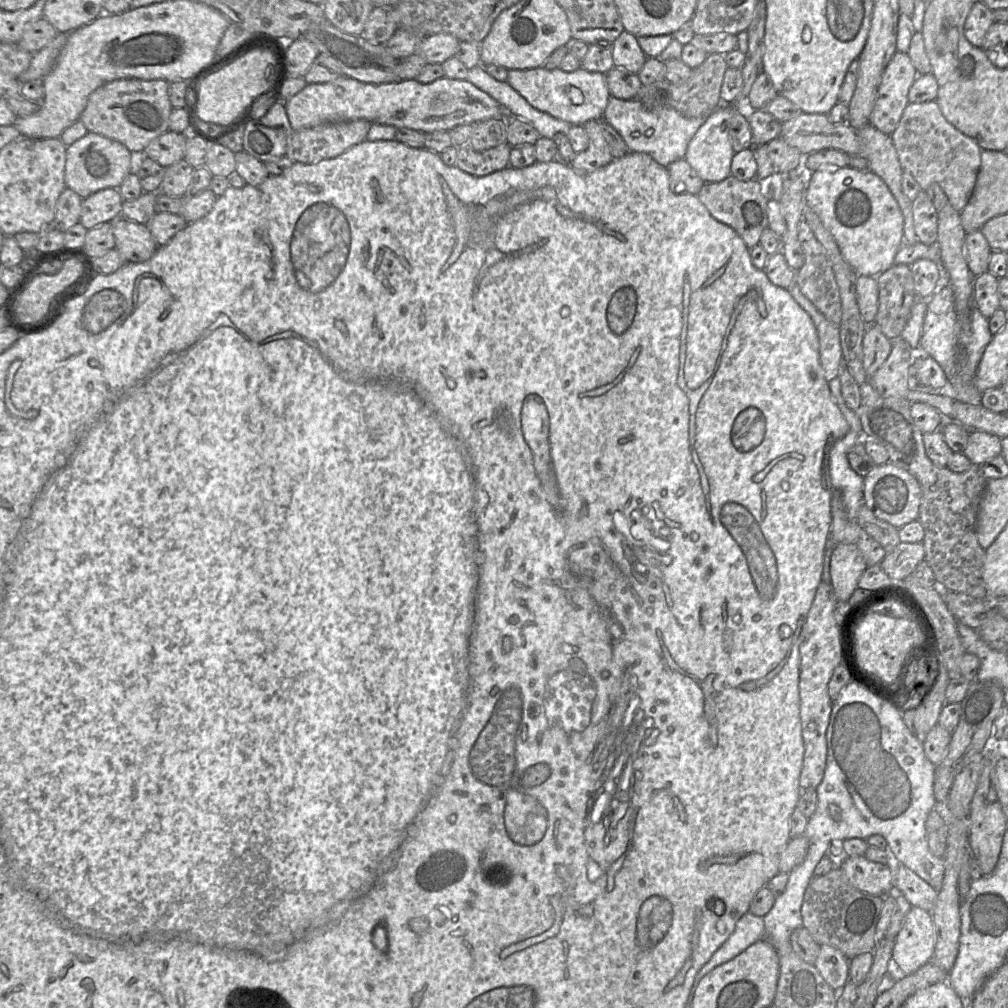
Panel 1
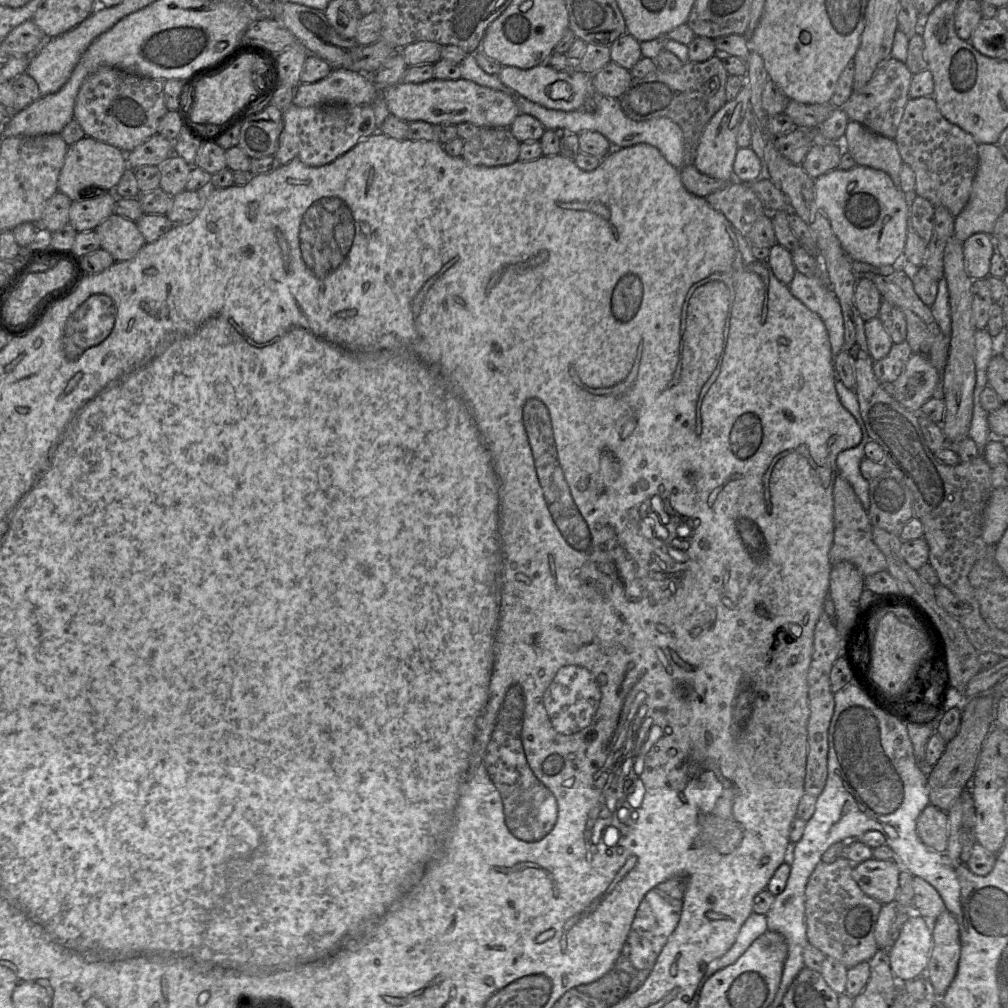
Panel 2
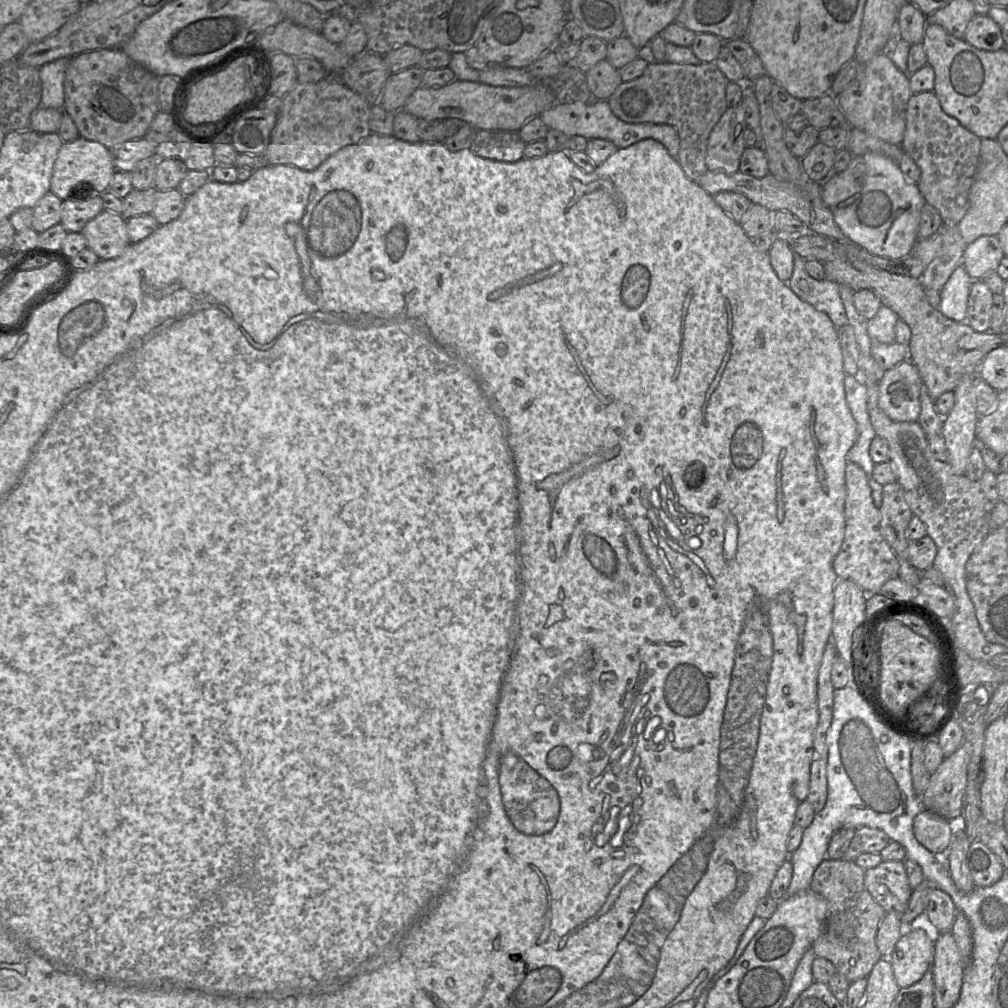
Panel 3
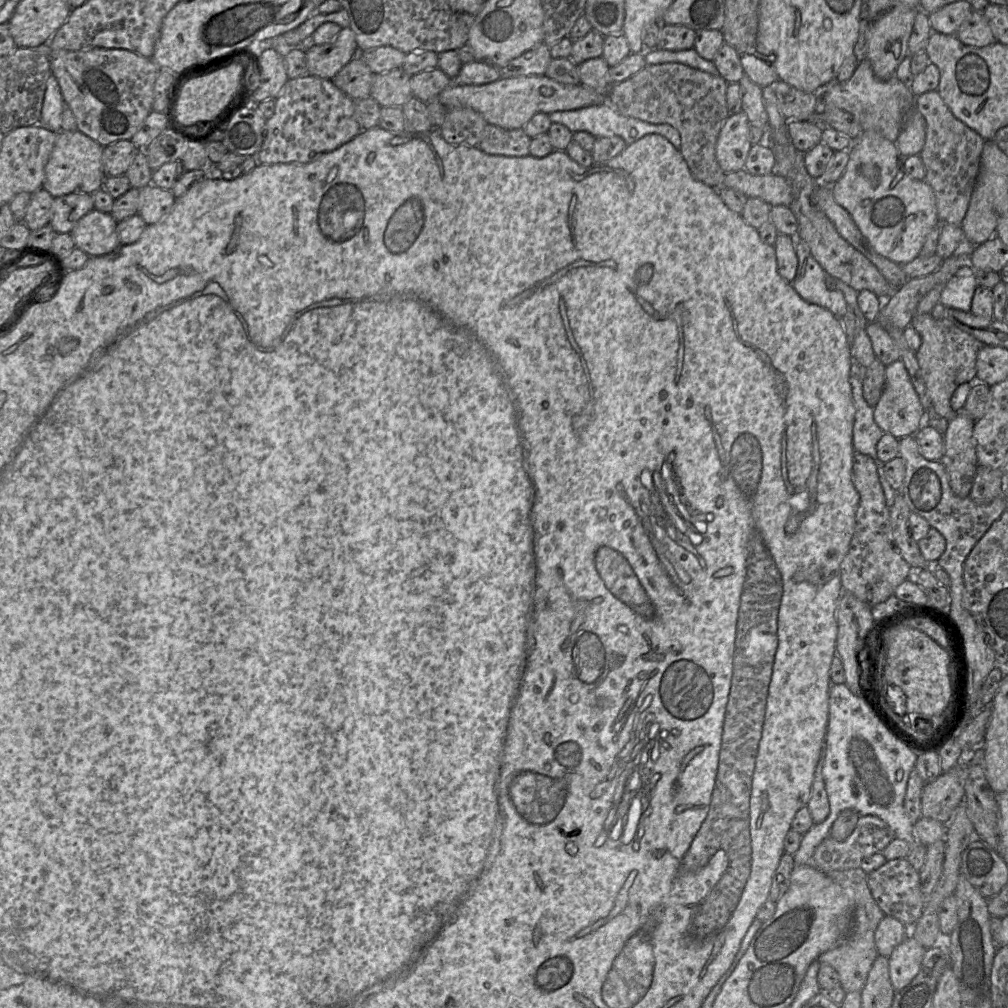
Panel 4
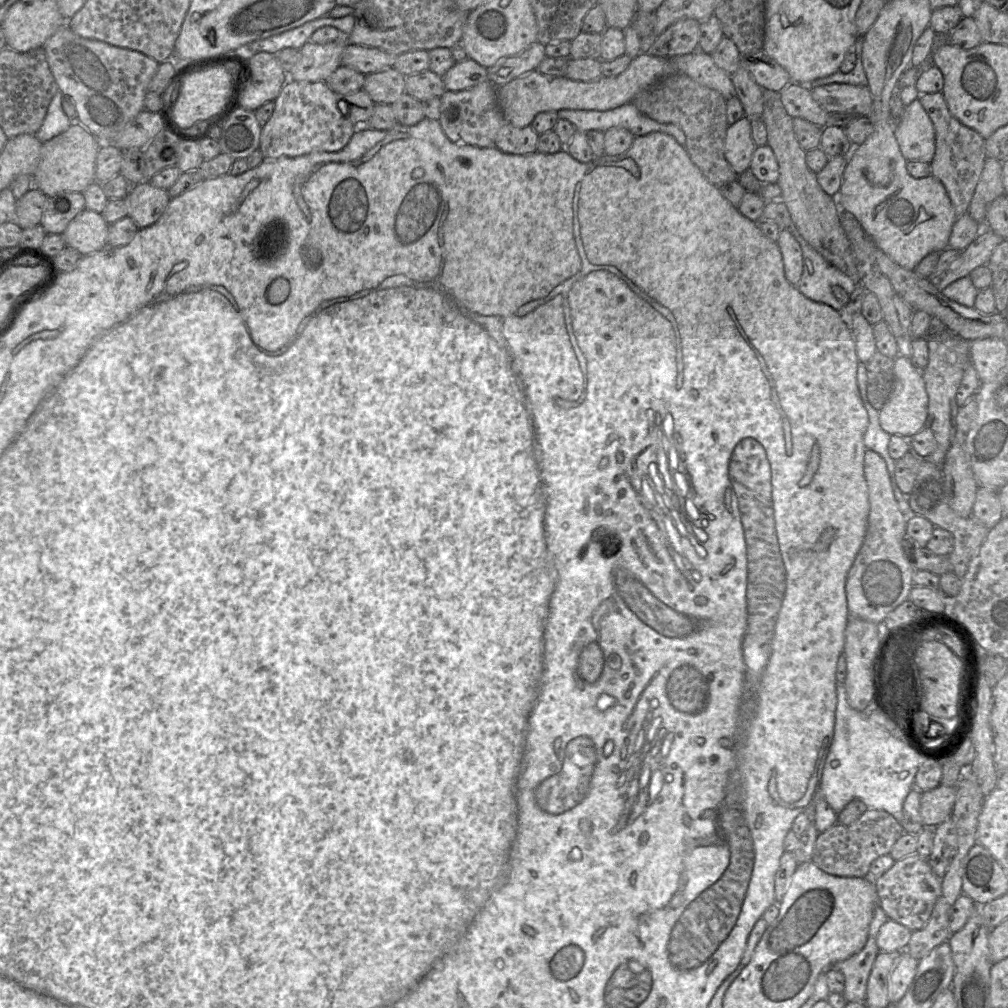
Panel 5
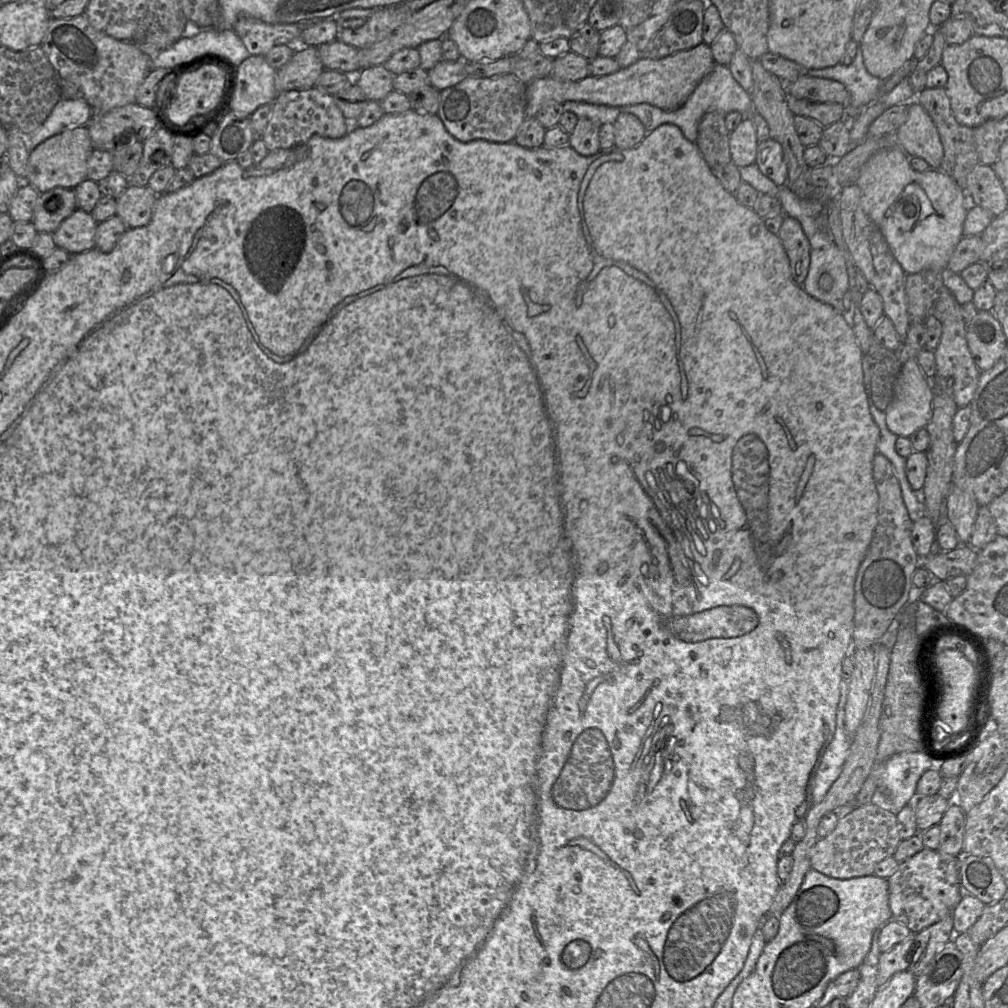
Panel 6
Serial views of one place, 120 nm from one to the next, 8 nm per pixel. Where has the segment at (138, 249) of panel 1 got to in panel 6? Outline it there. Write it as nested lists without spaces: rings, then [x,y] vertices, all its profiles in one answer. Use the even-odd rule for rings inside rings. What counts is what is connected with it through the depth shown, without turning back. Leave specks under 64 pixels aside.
[[[75,209],[52,233],[57,247],[69,254],[77,254],[95,247],[98,222],[91,212]]]

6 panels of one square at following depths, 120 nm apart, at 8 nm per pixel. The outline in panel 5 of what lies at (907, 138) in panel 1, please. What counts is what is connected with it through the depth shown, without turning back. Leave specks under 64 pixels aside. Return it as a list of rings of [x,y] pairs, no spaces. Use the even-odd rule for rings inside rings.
[[[942,92],[920,94],[919,100],[935,129],[935,154],[930,162],[931,175],[944,185],[955,214],[960,217],[968,212],[984,167],[985,139],[977,131],[963,125],[950,113]]]

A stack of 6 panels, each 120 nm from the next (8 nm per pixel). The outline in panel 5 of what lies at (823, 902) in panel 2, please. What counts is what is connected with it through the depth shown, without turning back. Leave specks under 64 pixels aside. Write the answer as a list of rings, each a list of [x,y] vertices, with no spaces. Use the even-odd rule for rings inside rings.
[[[879,906],[875,907],[869,925],[868,938],[865,946],[846,960],[835,963],[831,968],[839,970],[845,977],[843,996],[847,1002],[865,1003],[867,982],[874,961],[880,952],[877,936],[880,927],[888,920],[886,913]]]

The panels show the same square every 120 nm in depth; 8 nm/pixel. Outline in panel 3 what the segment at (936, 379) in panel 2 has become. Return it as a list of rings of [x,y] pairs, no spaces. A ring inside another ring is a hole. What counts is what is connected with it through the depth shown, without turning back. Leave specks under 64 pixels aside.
[[[904,360],[879,380],[880,409],[895,422],[918,421],[923,381],[916,366]]]

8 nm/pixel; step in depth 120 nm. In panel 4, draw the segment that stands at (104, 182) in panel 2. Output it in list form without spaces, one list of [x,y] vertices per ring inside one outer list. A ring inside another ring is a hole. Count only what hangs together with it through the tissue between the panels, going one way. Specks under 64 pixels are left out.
[[[79,130],[59,131],[45,167],[43,188],[53,197],[72,192],[93,194],[103,188],[106,178],[102,155],[104,147]]]

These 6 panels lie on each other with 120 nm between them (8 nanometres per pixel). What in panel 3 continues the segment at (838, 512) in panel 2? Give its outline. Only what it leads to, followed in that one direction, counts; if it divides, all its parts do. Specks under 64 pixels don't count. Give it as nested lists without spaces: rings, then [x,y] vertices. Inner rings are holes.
[[[853,462],[846,464],[845,486],[845,534],[841,548],[834,558],[833,569],[838,578],[853,581],[867,594],[877,594],[885,582],[899,577],[898,556],[881,533],[880,510],[874,505],[868,476]]]

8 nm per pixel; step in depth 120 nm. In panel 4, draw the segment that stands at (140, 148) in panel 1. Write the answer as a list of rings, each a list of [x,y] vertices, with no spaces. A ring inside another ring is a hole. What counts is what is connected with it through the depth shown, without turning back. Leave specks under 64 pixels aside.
[[[99,47],[51,51],[49,58],[51,72],[58,81],[63,100],[74,114],[77,130],[103,147],[119,140],[131,140],[152,111],[154,84],[159,71],[154,61],[125,49]]]

